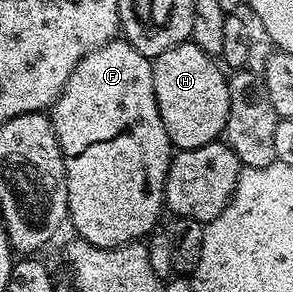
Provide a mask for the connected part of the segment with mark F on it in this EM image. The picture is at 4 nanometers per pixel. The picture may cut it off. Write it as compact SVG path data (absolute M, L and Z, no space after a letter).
M122 38L113 39L108 44L90 52L85 58L81 58L81 62L77 62L73 74L69 74L69 82L65 82L63 93L55 99L54 104L49 109L51 125L57 134L57 142L63 151L63 165L67 175L67 215L69 224L75 227L74 235L78 239L89 242L93 246L116 248L122 244L133 244L142 241L156 231L157 225L155 223L158 222L159 215L165 212L163 195L165 194L165 182L171 165L173 145L169 134L165 130L165 122L161 122L161 114L157 110L157 98L153 90L153 70L151 66L152 61L148 57L142 56L132 44L128 44Z

